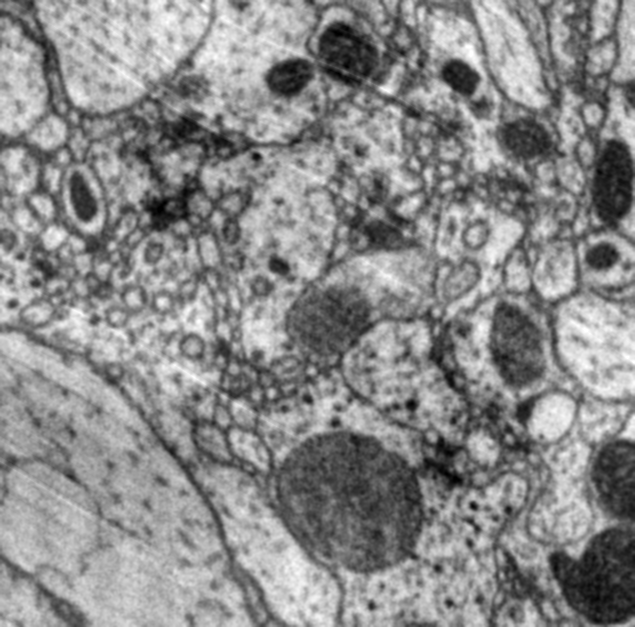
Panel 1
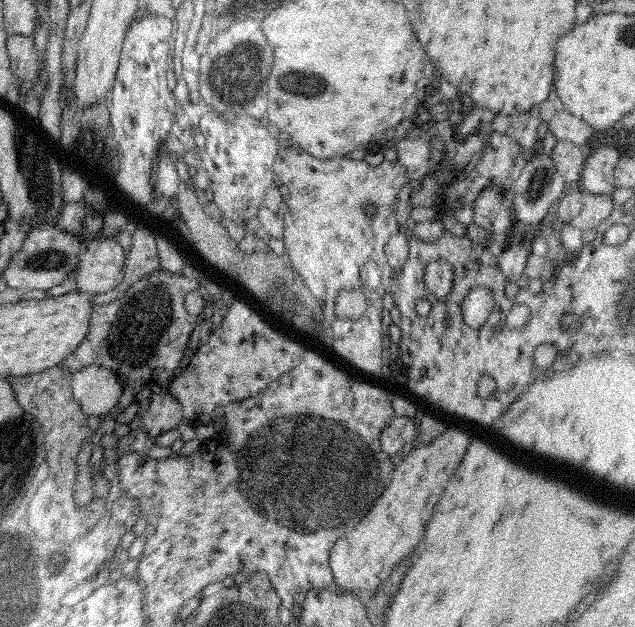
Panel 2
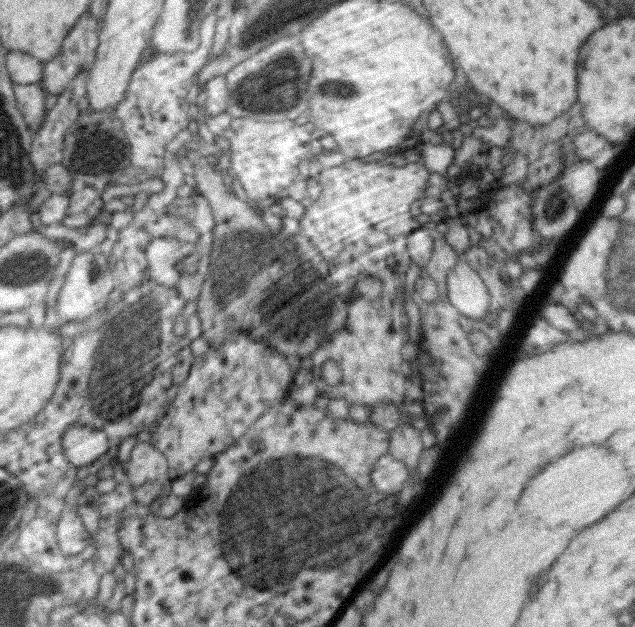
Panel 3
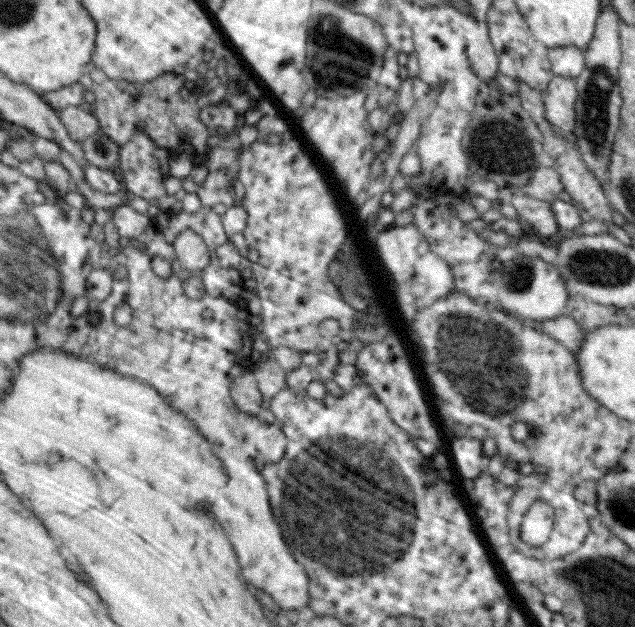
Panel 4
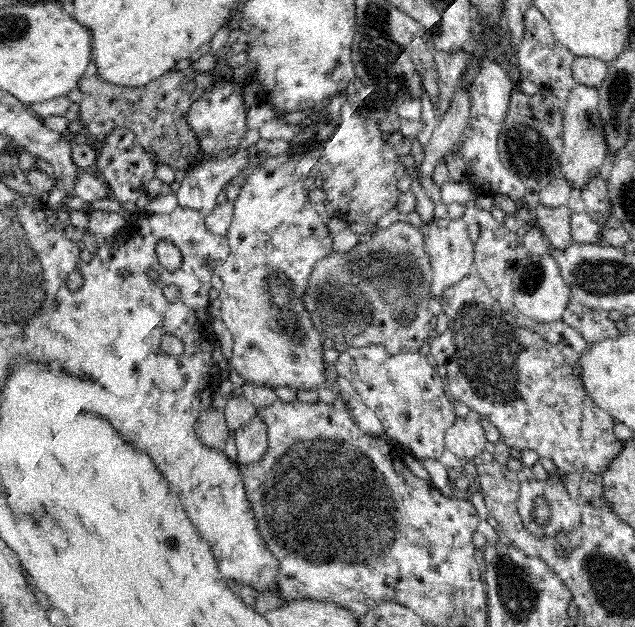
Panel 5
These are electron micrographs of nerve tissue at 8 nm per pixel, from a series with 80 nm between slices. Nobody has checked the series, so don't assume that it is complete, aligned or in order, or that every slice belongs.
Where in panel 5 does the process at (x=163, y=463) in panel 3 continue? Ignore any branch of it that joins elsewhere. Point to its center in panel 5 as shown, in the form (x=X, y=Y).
(x=466, y=438)

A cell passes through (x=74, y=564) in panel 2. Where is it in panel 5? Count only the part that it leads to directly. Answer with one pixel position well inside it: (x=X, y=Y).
(x=615, y=581)

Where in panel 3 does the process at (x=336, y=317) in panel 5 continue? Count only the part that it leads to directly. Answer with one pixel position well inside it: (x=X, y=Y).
(x=281, y=282)

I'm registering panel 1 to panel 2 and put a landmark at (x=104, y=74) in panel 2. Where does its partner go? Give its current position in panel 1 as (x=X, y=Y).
(x=508, y=74)

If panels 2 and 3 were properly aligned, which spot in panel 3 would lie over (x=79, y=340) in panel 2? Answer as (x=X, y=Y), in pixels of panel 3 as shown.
(x=62, y=387)

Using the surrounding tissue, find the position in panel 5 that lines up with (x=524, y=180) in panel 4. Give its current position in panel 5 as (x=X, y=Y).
(x=544, y=184)

